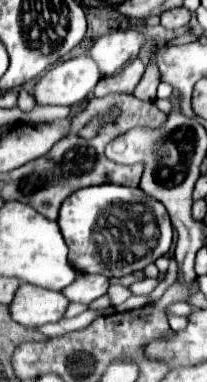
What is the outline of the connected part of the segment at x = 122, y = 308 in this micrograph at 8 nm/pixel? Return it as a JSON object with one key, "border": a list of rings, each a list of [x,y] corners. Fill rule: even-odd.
{"border":[[[132,295],[123,304],[115,307],[115,312],[126,312],[144,306],[148,300],[147,295]]]}

